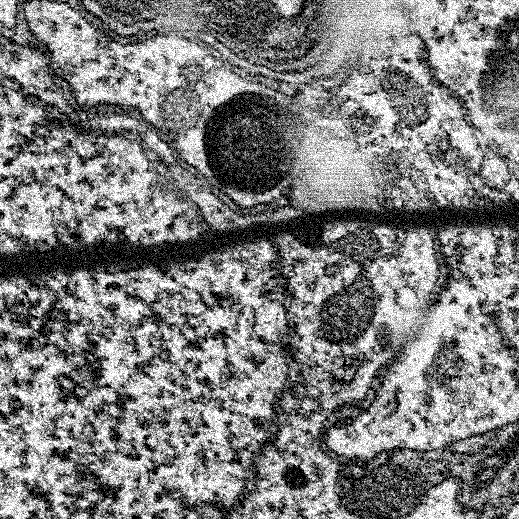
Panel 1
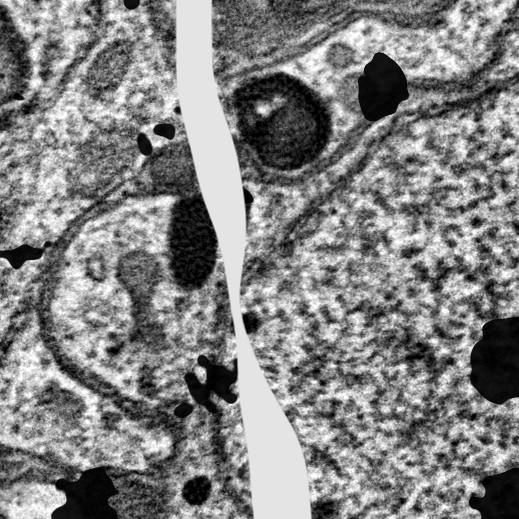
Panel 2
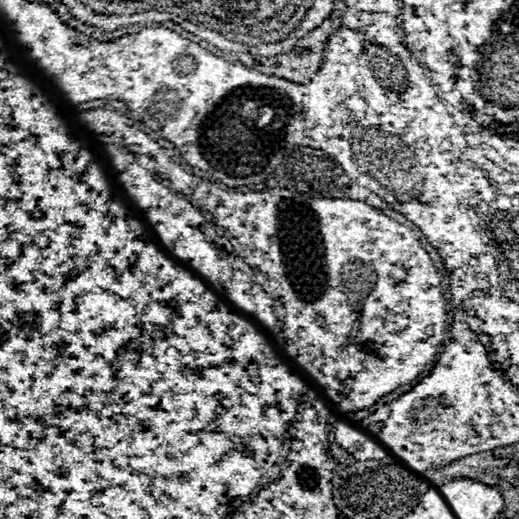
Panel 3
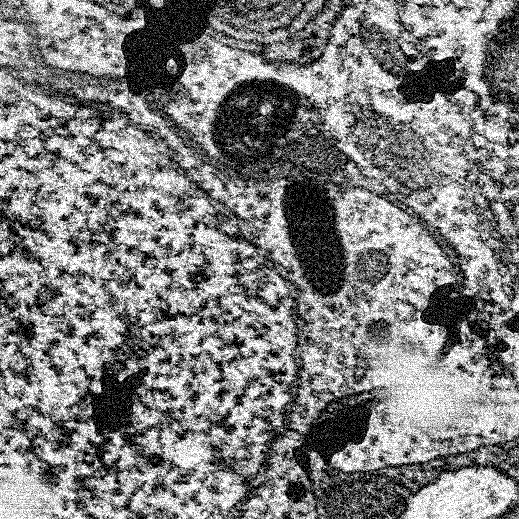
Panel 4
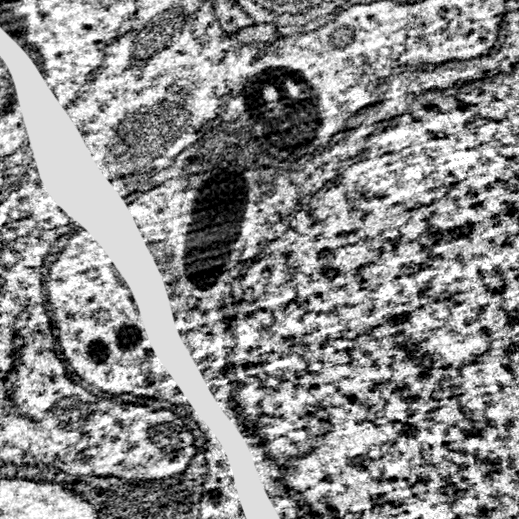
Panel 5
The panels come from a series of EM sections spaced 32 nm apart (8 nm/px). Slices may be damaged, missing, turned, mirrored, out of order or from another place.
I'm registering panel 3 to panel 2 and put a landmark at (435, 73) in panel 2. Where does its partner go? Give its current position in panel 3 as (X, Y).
(79, 96)

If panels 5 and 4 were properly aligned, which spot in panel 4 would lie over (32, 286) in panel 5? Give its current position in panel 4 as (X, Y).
(472, 278)

